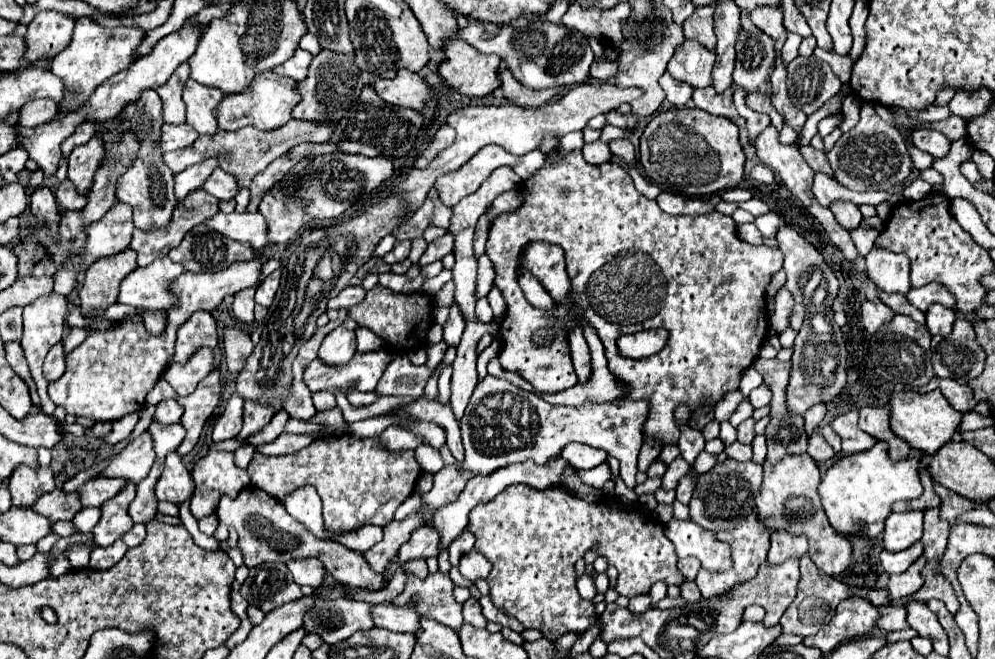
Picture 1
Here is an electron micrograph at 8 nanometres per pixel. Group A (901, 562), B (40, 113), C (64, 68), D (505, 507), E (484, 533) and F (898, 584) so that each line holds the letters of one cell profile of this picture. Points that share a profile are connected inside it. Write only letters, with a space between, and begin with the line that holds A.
A
B
C
D E
F

